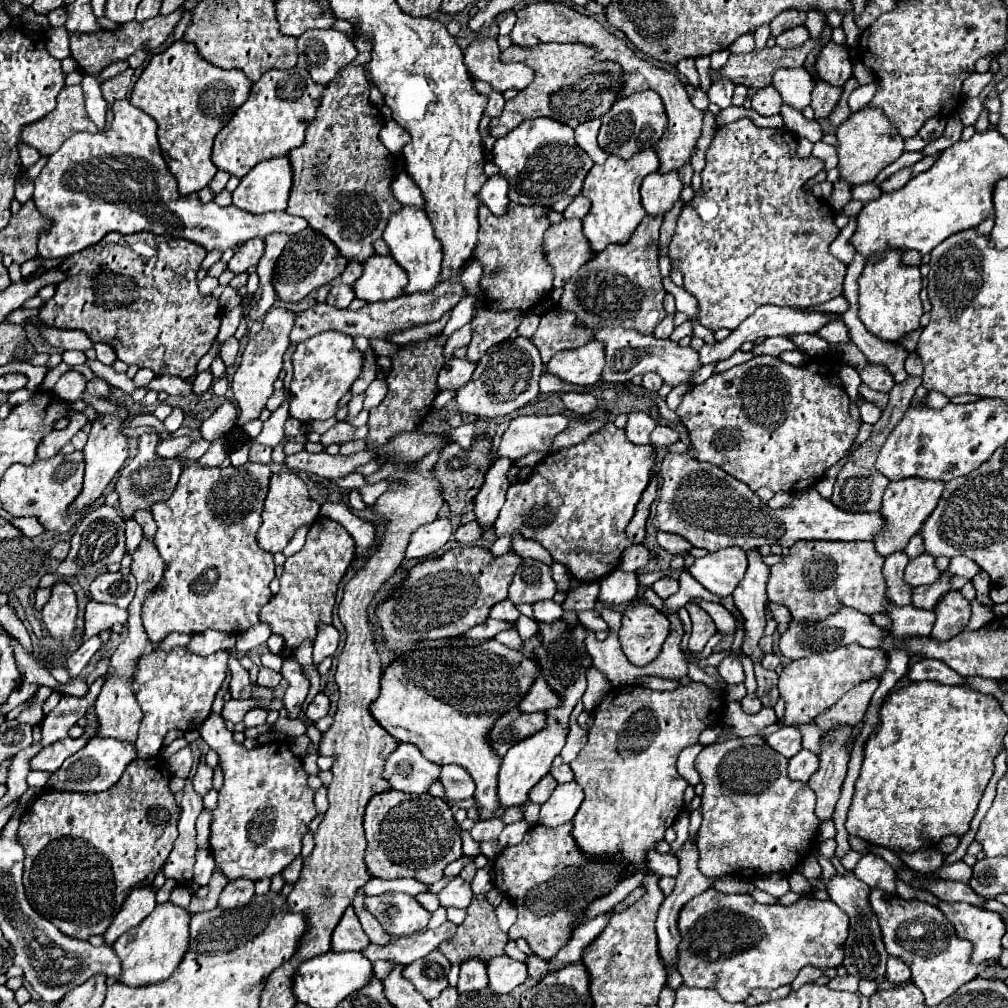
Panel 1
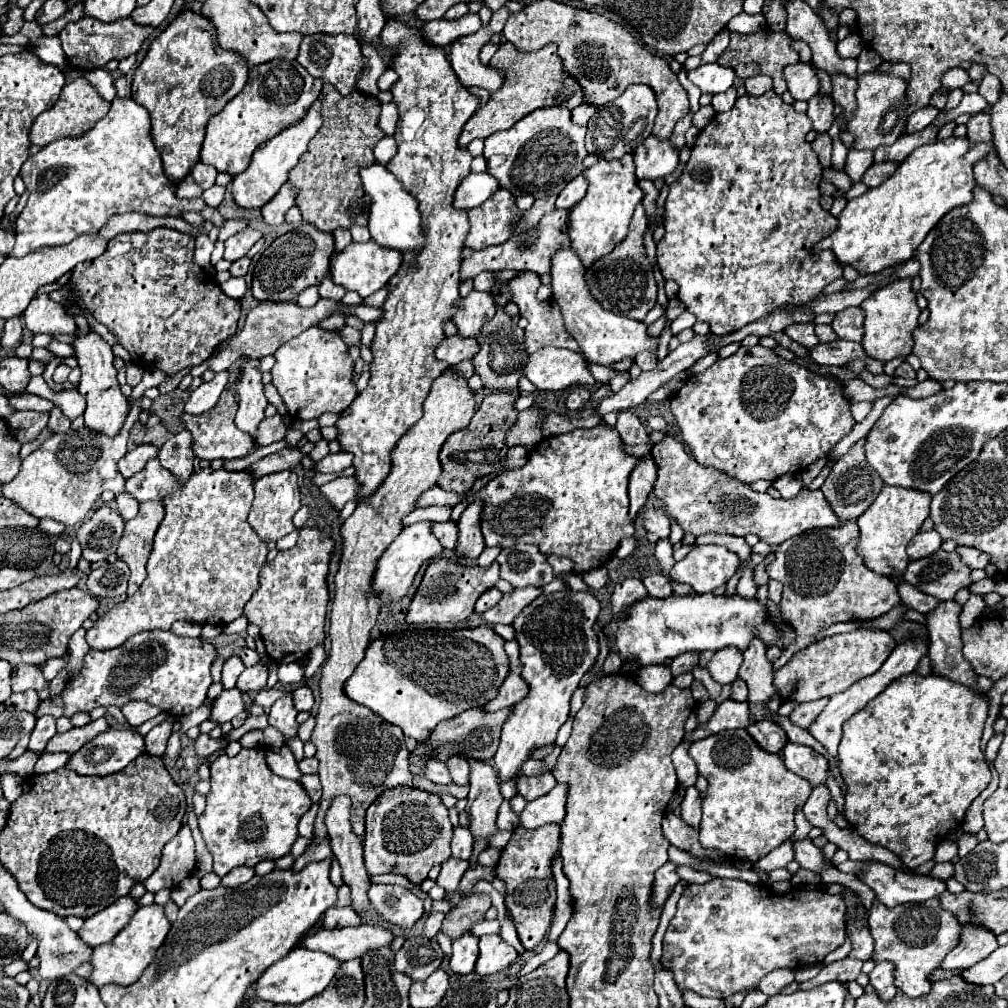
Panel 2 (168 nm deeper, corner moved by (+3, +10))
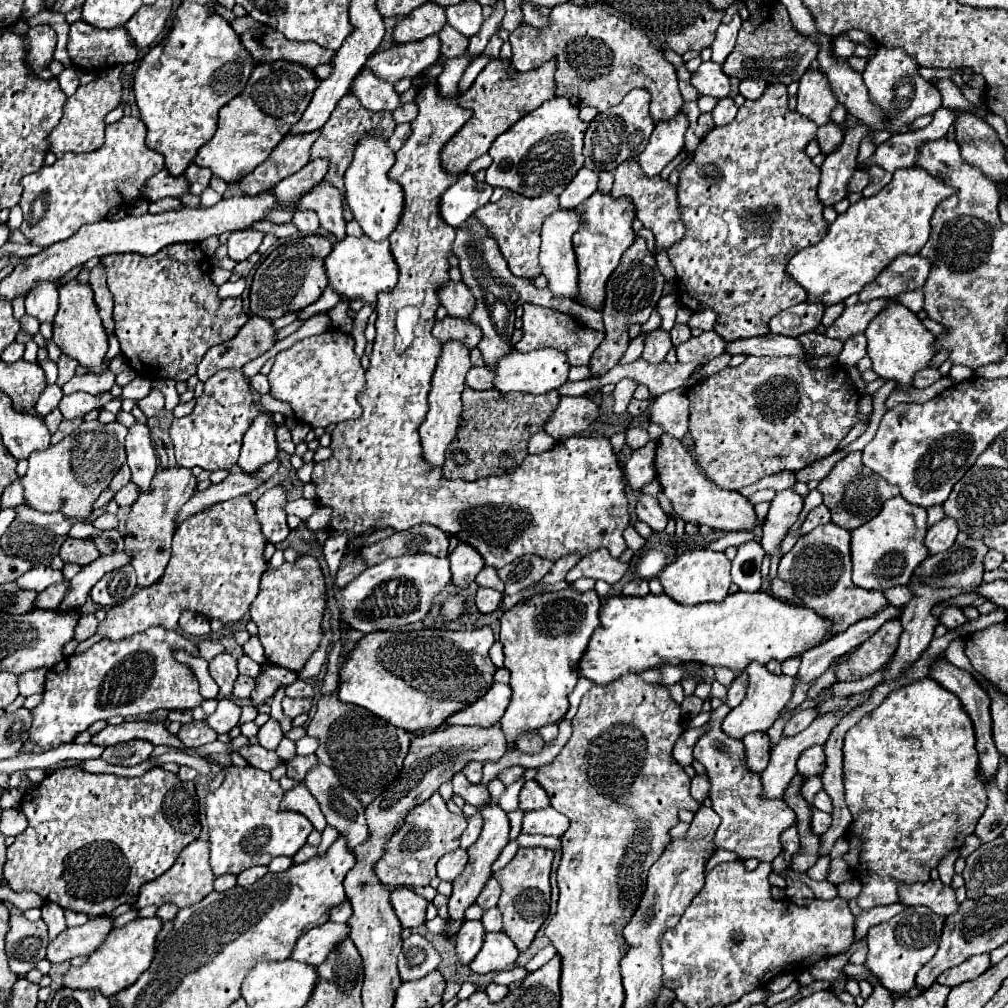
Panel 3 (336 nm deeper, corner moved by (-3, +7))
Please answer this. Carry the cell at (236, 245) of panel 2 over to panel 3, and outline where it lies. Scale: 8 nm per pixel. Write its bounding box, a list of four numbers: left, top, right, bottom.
[226,230,264,262]

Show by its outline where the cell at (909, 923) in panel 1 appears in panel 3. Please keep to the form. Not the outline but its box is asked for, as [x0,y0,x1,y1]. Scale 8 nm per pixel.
[866,906,944,994]

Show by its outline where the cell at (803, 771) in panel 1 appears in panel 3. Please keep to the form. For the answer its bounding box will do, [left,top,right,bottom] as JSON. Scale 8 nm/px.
[798,746,826,778]

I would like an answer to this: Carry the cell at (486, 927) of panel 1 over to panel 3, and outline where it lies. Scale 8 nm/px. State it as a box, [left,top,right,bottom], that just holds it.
[476,876,500,910]

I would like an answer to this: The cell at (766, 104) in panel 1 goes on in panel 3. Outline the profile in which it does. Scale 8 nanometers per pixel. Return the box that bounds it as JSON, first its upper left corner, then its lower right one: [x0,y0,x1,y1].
[740,78,768,100]

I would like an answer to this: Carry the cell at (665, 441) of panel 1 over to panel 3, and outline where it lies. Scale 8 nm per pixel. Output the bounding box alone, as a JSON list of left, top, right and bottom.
[650,388,688,438]

